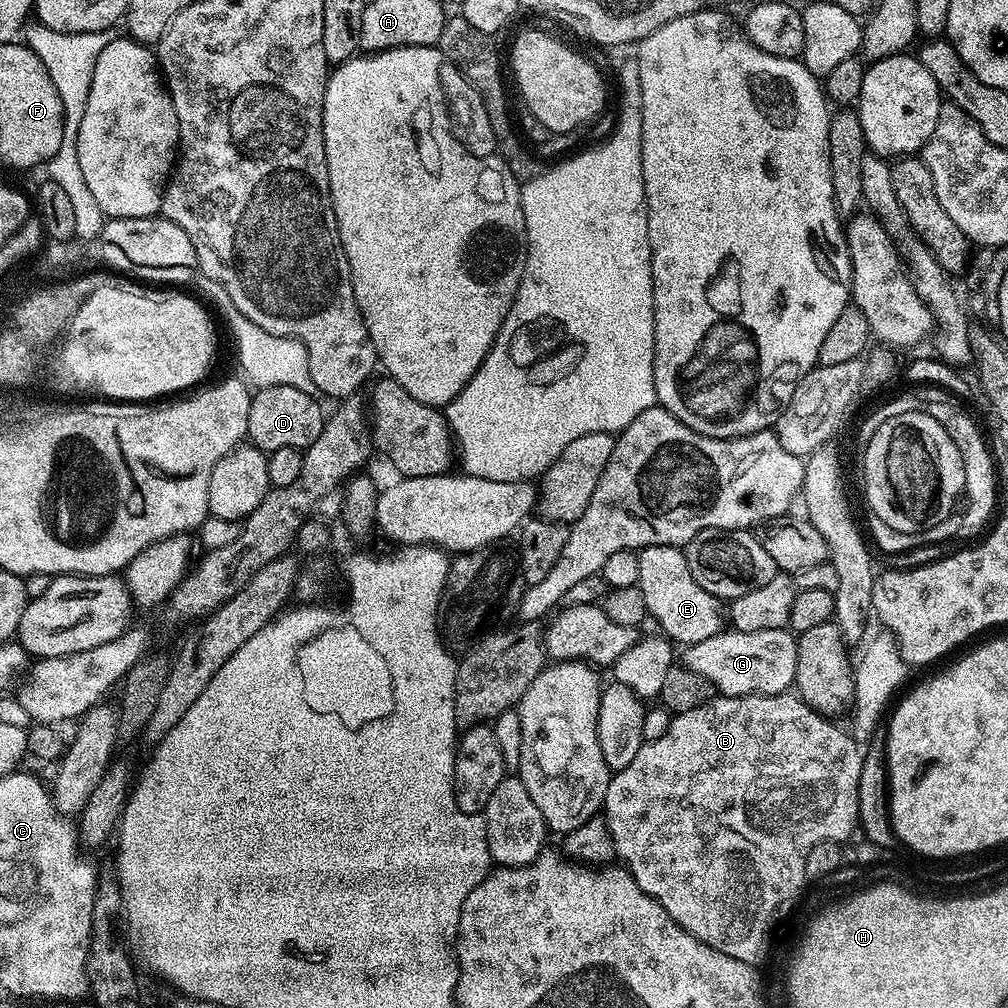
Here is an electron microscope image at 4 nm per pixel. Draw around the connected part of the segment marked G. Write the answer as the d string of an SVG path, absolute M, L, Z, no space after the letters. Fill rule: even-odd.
M725 630L706 642L689 644L683 649L683 667L702 674L721 696L776 696L788 692L796 683L797 637L791 631L754 630L738 632Z

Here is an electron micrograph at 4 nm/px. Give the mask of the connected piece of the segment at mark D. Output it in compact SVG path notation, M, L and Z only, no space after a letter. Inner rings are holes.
M294 386L259 389L252 396L247 439L265 454L283 448L307 450L314 438L322 434L322 426L326 419L326 412L320 409L319 402L321 403L316 396L306 394L302 390L294 390Z

